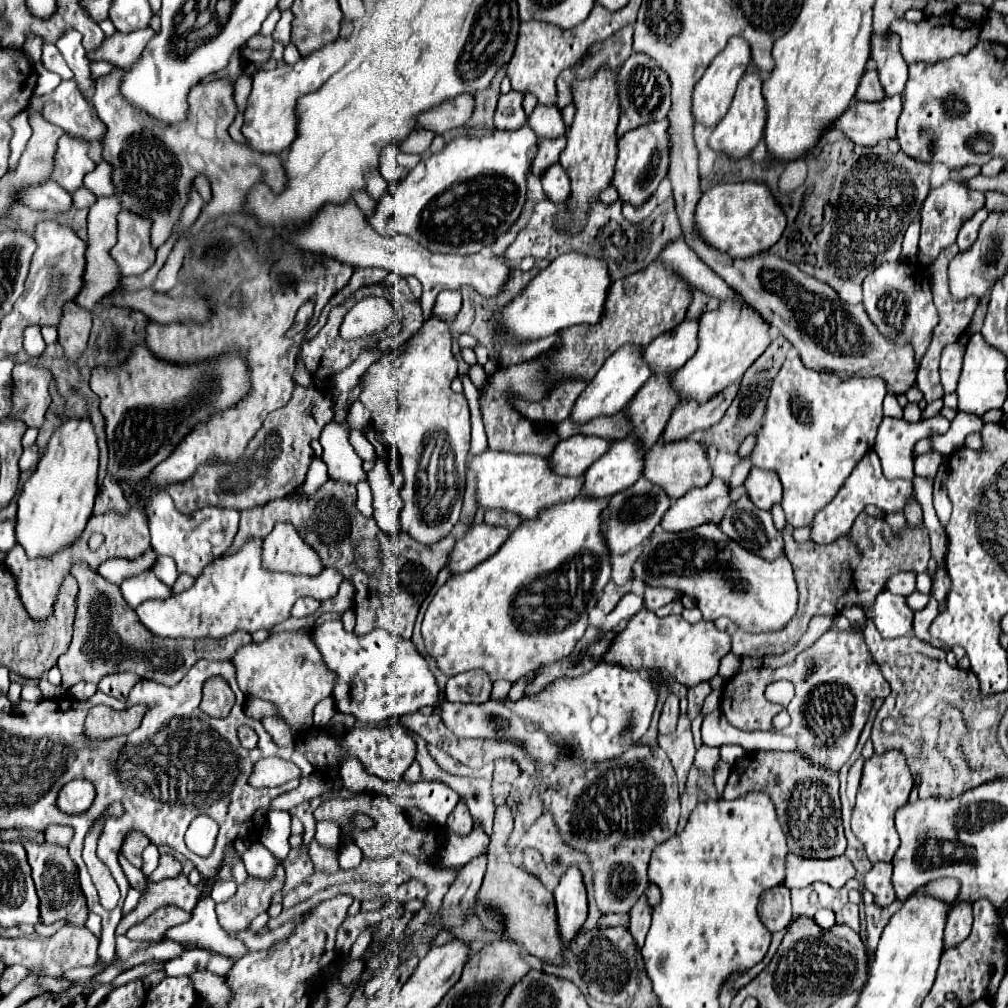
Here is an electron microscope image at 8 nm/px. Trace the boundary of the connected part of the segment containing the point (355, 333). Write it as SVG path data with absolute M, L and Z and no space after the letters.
M365 297L347 315L341 325L341 337L353 339L373 335L393 323L393 305L381 297Z

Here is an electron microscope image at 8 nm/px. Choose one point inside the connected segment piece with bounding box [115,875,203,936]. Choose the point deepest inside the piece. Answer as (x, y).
(179, 892)

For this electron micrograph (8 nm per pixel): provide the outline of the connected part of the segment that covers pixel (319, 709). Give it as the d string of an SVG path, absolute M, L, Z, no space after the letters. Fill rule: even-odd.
M329 697L329 699L319 701L313 713L315 713L313 725L315 725L315 727L325 727L325 725L329 723L329 717L333 717L333 713L335 713L335 709L333 709L333 699Z

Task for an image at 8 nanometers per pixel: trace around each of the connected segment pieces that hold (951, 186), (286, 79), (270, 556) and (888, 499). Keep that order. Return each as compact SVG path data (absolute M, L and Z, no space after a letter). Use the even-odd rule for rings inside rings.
M949 179L941 187L931 189L923 207L921 207L921 241L919 241L917 261L921 265L929 265L941 253L941 249L955 243L961 225L969 217L973 217L973 213L979 211L981 207L985 207L985 195L981 191L969 191L957 179Z
M335 39L321 49L301 57L293 65L281 65L273 71L259 73L253 77L253 91L249 95L249 105L245 111L245 125L243 135L247 137L249 145L261 153L281 153L287 151L289 145L297 137L297 99L301 95L317 91L335 71L343 67L343 63L353 55L353 41L349 39Z
M289 523L275 525L275 529L263 539L261 559L267 571L277 573L317 575L323 569L321 559L301 541L299 533Z
M869 451L861 459L861 463L853 469L849 479L843 483L843 487L839 489L835 499L815 515L815 519L811 523L811 541L813 543L833 543L839 537L843 537L845 533L849 533L849 529L853 527L853 521L867 505L875 505L883 513L895 513L895 511L903 509L903 505L909 497L911 497L911 483L905 479L903 481L901 479L893 479L893 481L885 479L881 473L877 455L873 451Z

